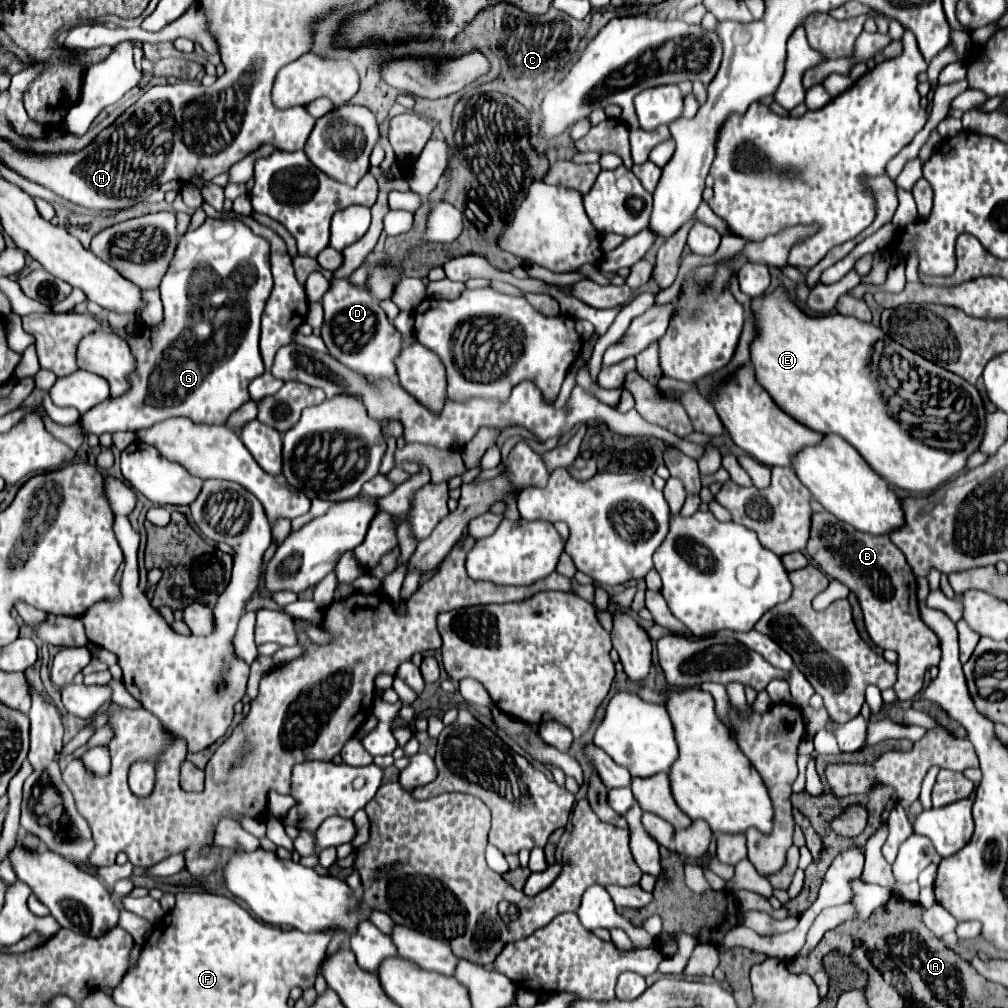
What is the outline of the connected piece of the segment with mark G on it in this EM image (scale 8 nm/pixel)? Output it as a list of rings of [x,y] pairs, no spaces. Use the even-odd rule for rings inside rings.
[[[206,217],[206,221],[196,229],[196,231],[190,231],[186,233],[184,237],[180,237],[180,243],[174,251],[174,257],[168,265],[168,271],[166,275],[162,277],[162,283],[160,283],[160,293],[162,293],[162,305],[164,305],[164,319],[158,323],[158,325],[152,325],[152,327],[142,327],[140,331],[136,331],[134,335],[128,335],[124,329],[114,329],[116,335],[120,335],[122,339],[128,341],[130,345],[130,351],[136,359],[136,369],[128,375],[128,385],[130,389],[122,395],[122,397],[108,397],[106,401],[102,401],[100,405],[92,407],[88,413],[82,415],[82,425],[84,425],[84,433],[90,435],[102,435],[102,433],[116,433],[116,431],[140,431],[140,429],[146,429],[146,427],[152,427],[154,423],[160,423],[164,419],[170,419],[170,417],[188,417],[192,419],[194,423],[212,423],[212,425],[226,425],[228,417],[238,411],[248,399],[250,399],[250,393],[248,393],[248,385],[252,383],[252,379],[260,377],[264,373],[264,363],[262,363],[262,357],[260,357],[260,349],[258,349],[258,337],[260,337],[260,315],[264,311],[264,305],[266,305],[266,299],[270,297],[270,291],[272,291],[272,273],[270,273],[270,243],[264,239],[264,237],[258,237],[250,231],[248,225],[244,225],[242,221],[238,219],[212,219],[212,217]]]

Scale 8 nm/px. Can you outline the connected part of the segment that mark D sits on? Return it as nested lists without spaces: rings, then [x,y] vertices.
[[[348,279],[332,281],[324,299],[324,325],[322,339],[332,357],[336,357],[348,369],[374,377],[396,381],[396,357],[402,351],[402,335],[388,321],[378,301],[364,289],[350,285]]]

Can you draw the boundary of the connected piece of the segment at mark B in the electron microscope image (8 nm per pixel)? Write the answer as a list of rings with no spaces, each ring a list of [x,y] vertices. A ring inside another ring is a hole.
[[[828,511],[812,513],[806,553],[828,577],[856,593],[872,641],[882,649],[898,653],[898,681],[894,685],[897,700],[911,700],[923,688],[926,669],[940,663],[942,651],[936,633],[920,619],[918,599],[914,595],[914,573],[904,553],[892,545],[888,535],[862,533]]]

